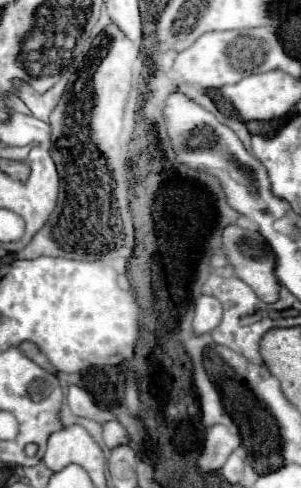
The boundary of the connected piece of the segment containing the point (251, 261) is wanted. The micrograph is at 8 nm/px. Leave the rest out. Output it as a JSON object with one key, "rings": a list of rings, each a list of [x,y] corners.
{"rings":[[[239,225],[227,227],[223,235],[223,251],[235,269],[235,275],[243,279],[263,303],[275,303],[279,299],[279,281],[275,277],[275,255],[261,233],[243,229]]]}

